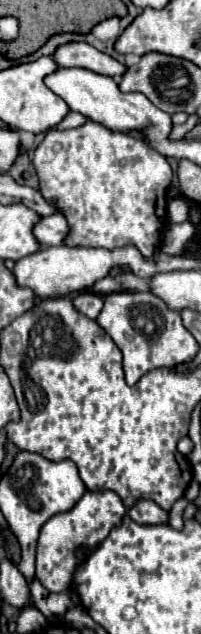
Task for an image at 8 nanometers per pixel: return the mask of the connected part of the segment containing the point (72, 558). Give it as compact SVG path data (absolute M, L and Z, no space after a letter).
M110 490L86 492L72 510L52 516L40 528L36 542L36 578L40 580L40 584L50 592L66 592L72 584L72 574L82 566L78 550L96 548L100 542L104 542L112 528L120 526L124 516L126 508L122 500Z

